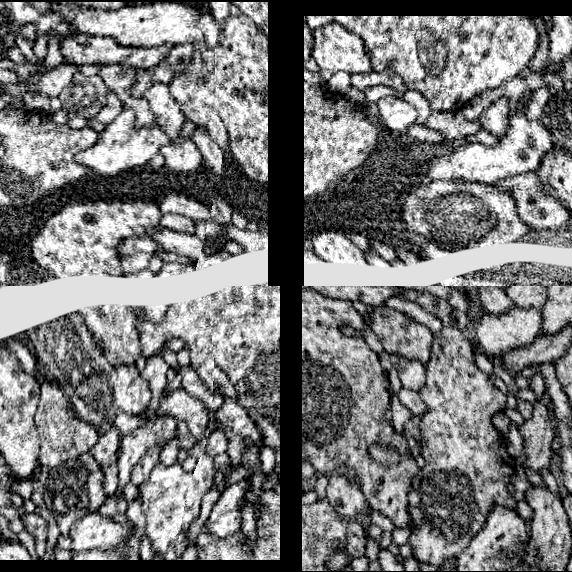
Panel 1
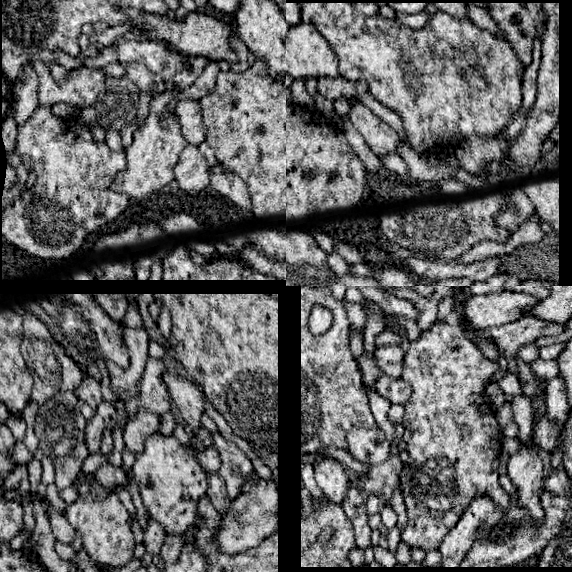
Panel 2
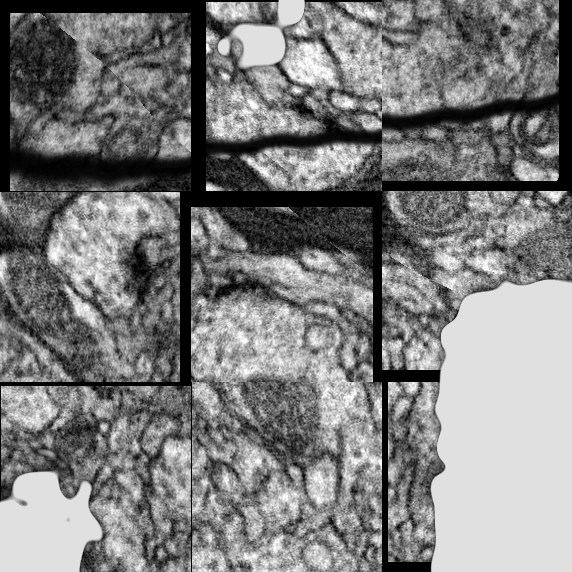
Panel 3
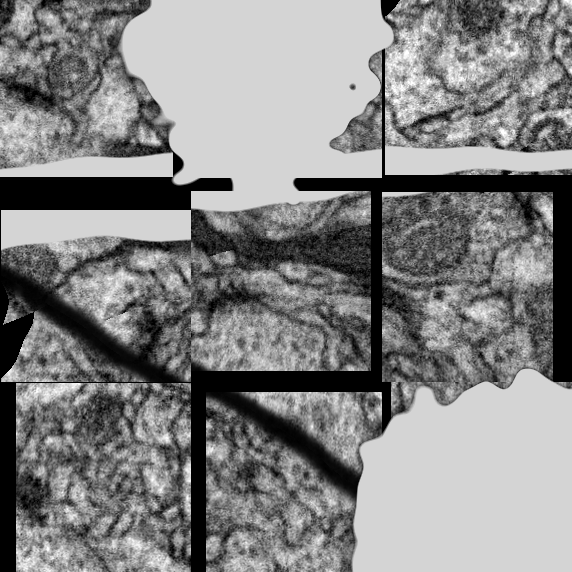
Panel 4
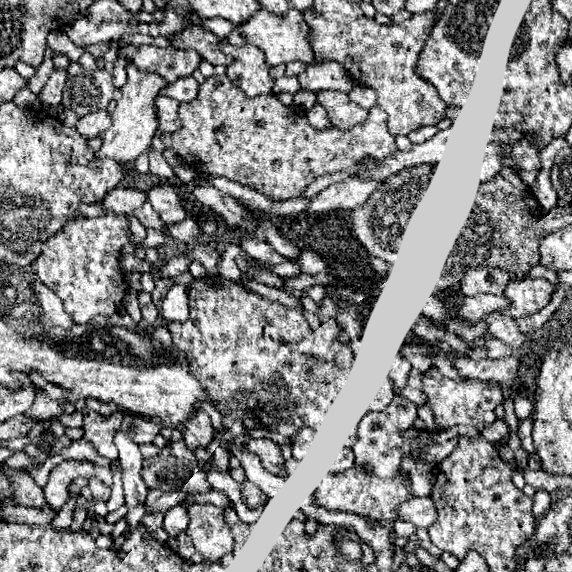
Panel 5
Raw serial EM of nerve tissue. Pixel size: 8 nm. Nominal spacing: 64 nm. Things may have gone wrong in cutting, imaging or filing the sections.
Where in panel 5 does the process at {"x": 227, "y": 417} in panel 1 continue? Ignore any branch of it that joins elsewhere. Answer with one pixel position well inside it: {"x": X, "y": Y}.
{"x": 270, "y": 456}

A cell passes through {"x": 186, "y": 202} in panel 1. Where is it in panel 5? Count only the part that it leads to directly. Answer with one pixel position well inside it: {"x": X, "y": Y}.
{"x": 121, "y": 200}

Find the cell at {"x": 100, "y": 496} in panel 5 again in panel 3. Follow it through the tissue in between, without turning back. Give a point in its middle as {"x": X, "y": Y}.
{"x": 131, "y": 481}

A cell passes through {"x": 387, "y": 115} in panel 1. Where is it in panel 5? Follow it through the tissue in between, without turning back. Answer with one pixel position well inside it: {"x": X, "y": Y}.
{"x": 343, "y": 113}

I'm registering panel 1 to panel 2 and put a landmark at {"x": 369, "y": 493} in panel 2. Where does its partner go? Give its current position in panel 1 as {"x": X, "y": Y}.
{"x": 381, "y": 504}

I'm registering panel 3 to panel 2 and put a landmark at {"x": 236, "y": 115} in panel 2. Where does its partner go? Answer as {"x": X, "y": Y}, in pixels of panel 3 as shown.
{"x": 231, "y": 119}

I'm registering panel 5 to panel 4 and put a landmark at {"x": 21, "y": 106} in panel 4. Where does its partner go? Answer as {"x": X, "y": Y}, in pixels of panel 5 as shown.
{"x": 35, "y": 128}

